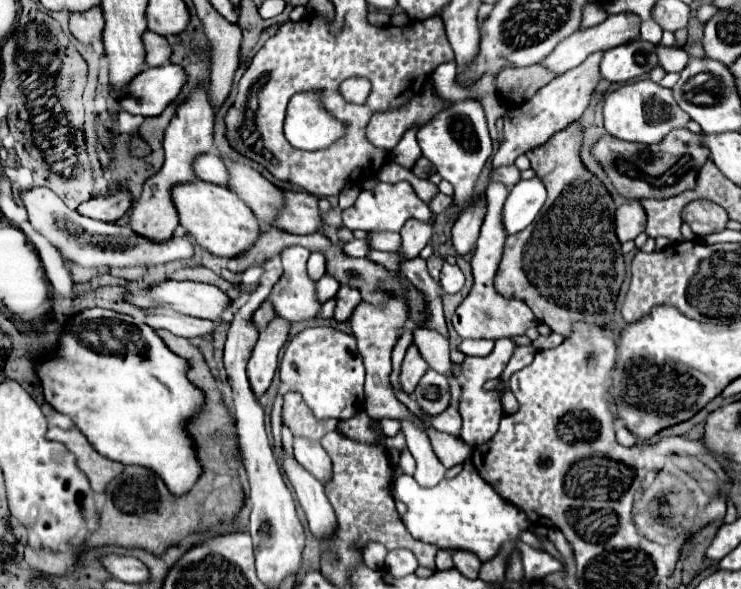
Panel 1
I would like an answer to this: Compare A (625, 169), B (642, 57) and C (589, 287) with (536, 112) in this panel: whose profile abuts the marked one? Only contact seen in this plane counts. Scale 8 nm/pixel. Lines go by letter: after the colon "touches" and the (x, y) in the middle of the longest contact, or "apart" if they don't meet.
A: apart
B: touches (599, 68)
C: touches (552, 135)

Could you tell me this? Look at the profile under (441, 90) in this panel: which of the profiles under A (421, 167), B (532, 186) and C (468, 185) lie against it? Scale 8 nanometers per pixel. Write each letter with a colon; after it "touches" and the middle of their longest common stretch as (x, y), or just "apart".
A: apart
B: apart
C: touches (463, 99)

